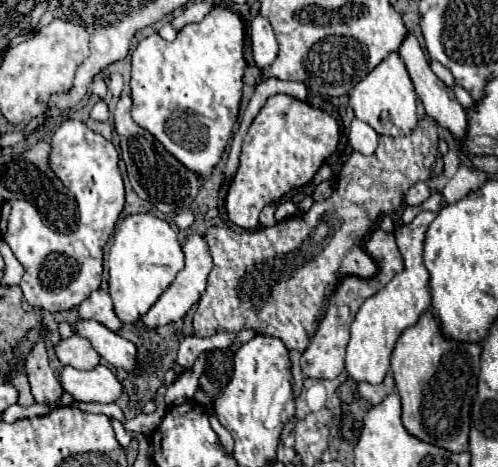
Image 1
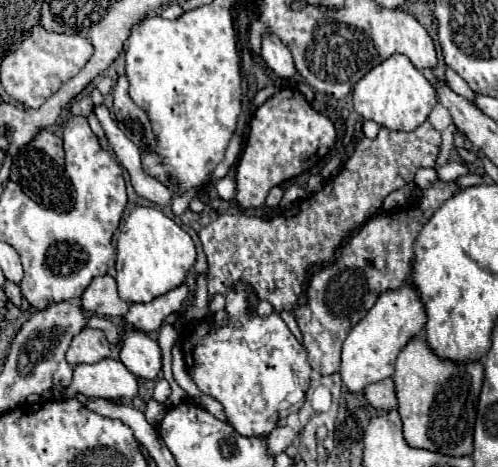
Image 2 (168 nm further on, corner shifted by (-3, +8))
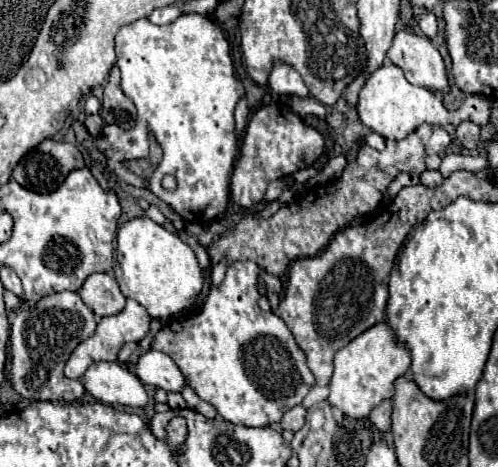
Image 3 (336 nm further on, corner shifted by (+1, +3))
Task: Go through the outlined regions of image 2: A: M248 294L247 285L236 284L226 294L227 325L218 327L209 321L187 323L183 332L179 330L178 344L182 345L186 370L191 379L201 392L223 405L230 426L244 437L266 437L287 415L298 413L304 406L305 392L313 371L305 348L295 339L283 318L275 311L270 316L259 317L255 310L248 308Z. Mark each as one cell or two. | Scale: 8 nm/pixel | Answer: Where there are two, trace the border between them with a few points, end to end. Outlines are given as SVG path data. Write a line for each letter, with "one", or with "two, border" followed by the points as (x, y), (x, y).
A: one

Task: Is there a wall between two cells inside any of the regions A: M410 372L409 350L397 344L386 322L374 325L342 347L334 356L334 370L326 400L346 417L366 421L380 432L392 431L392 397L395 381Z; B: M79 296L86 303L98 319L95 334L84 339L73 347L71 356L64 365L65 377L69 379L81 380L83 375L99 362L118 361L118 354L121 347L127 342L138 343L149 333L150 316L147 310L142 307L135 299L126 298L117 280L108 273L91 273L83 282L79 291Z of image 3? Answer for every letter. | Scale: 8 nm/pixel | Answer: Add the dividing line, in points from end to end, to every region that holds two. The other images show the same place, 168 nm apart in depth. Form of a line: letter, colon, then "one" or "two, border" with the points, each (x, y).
A: two, border (391, 400), (386, 399), (378, 404), (369, 413), (367, 421)
B: two, border (126, 298), (122, 309), (114, 314), (98, 319)

